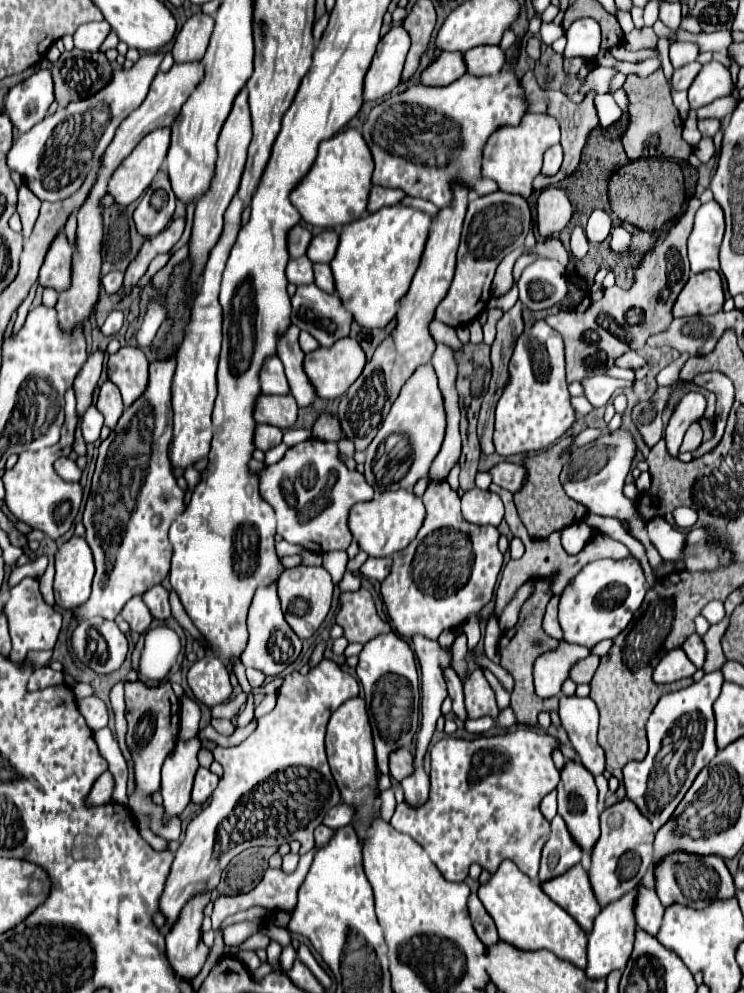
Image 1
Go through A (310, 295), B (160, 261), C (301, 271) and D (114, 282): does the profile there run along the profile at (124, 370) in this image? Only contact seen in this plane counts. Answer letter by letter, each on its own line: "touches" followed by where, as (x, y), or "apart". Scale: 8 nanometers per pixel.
A: apart
B: apart
C: apart
D: apart

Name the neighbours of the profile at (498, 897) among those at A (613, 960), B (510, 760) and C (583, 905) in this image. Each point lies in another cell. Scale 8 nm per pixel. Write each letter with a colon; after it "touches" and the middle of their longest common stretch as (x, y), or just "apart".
A: touches (586, 952)
B: touches (517, 867)
C: touches (563, 909)

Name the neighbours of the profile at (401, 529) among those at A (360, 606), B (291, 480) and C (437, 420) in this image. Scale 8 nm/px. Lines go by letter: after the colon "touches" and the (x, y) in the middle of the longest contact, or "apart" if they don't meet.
A: apart
B: touches (349, 512)
C: touches (394, 490)

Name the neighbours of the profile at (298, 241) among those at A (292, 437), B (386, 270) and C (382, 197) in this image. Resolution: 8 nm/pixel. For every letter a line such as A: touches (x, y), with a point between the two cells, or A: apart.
A: apart
B: apart
C: apart

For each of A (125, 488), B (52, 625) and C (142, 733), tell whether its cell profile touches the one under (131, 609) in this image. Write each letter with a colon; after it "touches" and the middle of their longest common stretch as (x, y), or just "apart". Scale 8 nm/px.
A: touches (127, 601)
B: apart
C: apart

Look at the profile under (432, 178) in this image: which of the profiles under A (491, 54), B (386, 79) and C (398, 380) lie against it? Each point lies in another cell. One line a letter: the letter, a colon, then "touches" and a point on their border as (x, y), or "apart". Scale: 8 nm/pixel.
A: touches (485, 75)
B: touches (386, 96)
C: touches (452, 191)

